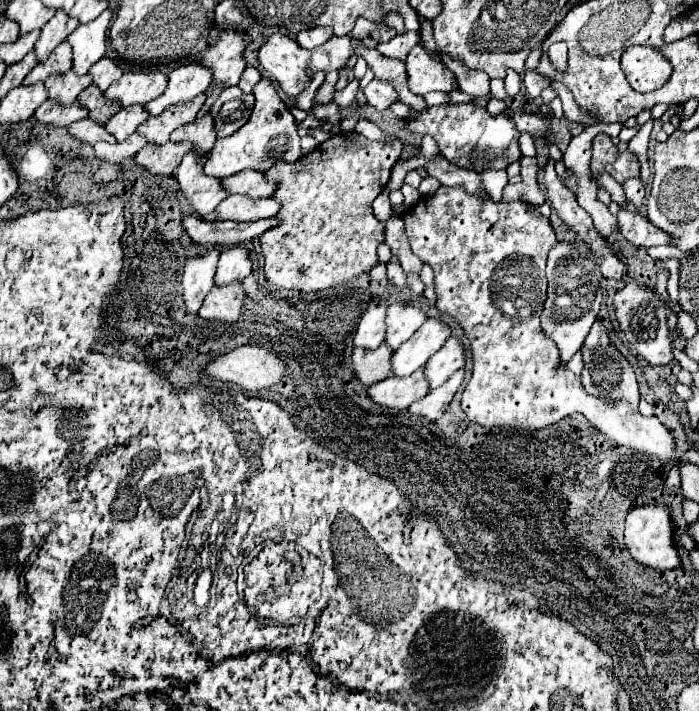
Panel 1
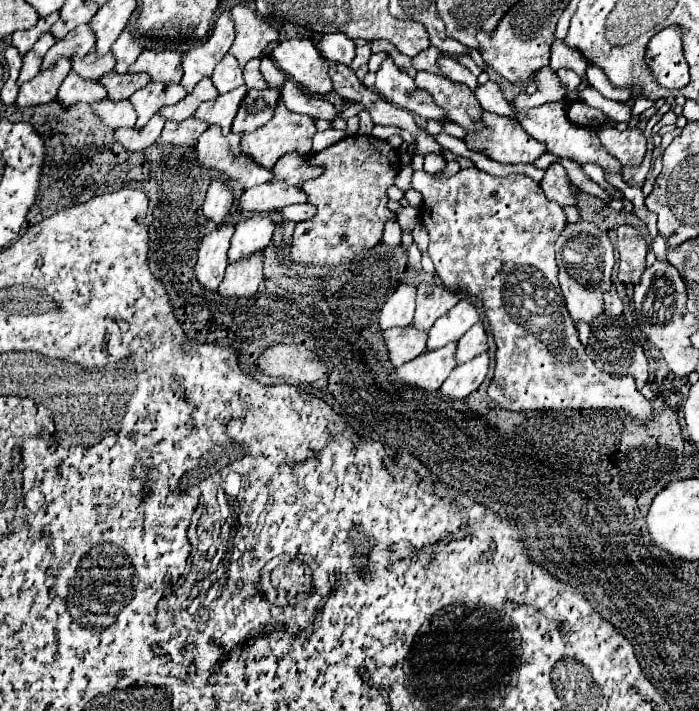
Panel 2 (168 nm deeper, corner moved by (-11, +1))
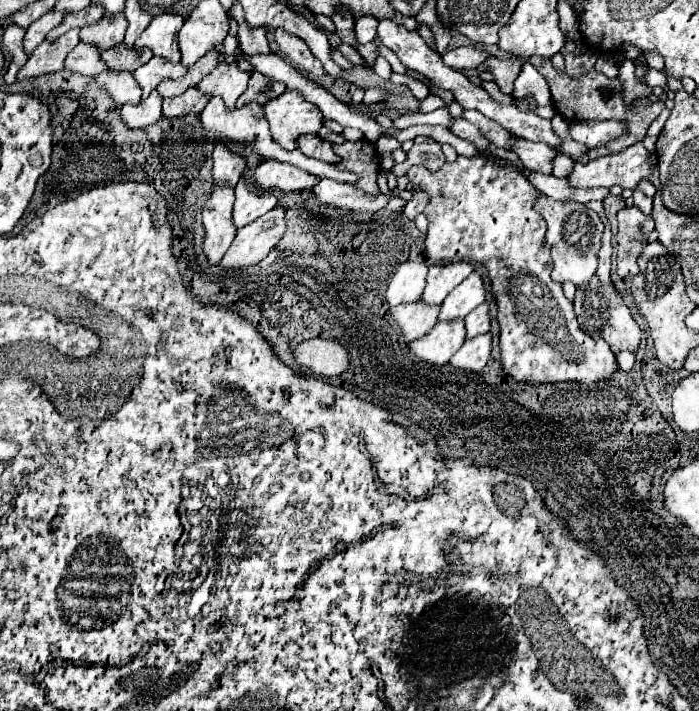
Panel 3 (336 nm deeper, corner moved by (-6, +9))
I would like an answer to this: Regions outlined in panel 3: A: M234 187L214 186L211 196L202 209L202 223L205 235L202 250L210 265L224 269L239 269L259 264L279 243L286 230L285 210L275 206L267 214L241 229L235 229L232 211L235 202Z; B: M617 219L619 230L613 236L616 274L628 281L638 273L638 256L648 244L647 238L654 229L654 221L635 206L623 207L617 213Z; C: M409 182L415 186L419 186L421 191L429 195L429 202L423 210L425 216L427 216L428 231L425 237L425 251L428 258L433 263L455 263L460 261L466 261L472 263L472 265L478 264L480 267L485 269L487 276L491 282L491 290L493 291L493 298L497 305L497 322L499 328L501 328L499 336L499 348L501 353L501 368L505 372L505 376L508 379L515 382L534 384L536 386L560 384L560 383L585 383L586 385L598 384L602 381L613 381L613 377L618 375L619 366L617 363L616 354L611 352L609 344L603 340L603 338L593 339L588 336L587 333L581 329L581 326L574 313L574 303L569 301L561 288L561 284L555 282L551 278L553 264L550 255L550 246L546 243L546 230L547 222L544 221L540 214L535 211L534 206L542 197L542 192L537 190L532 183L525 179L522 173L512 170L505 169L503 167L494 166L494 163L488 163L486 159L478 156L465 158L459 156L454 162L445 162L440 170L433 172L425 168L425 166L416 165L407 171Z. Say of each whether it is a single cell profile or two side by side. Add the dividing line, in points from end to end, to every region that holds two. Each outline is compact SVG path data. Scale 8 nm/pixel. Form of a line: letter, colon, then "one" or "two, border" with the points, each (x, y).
A: two, border (238, 229), (228, 247), (218, 265)
B: one
C: one

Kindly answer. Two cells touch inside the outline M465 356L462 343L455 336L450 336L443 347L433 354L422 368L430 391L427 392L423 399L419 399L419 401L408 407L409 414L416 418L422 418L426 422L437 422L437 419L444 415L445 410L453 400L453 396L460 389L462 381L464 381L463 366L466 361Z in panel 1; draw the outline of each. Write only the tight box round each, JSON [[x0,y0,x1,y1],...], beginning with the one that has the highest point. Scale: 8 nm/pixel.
[[422,336,465,389],[408,368,464,422]]

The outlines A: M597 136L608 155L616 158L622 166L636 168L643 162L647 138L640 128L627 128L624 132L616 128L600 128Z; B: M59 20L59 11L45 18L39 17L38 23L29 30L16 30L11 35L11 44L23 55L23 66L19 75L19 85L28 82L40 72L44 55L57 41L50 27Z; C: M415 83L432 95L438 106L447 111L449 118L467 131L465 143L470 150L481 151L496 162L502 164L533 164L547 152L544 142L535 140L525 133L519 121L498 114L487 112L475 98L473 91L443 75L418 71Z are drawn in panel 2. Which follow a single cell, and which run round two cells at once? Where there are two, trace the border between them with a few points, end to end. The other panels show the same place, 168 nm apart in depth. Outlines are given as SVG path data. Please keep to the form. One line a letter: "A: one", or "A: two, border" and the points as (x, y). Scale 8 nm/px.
A: one
B: two, border (49, 31), (46, 31), (24, 55)
C: two, border (484, 110), (482, 112), (483, 127), (474, 132), (467, 131)

